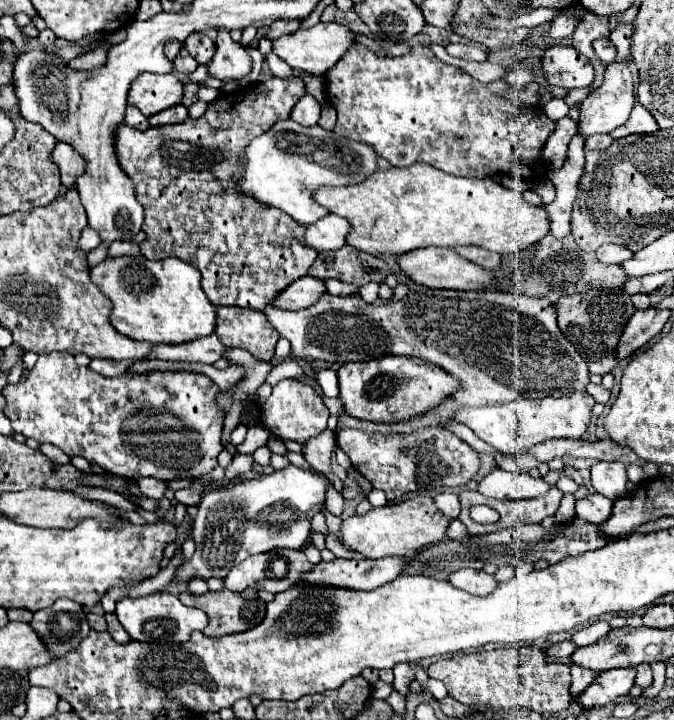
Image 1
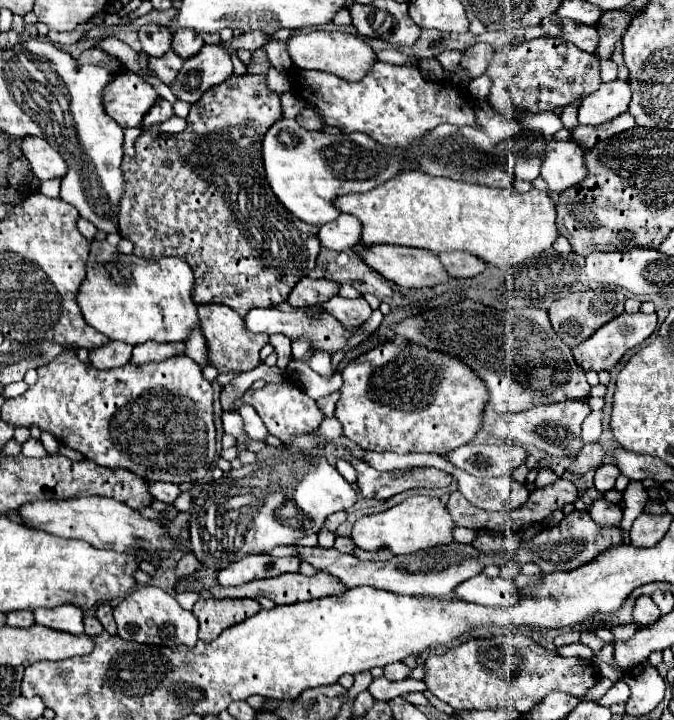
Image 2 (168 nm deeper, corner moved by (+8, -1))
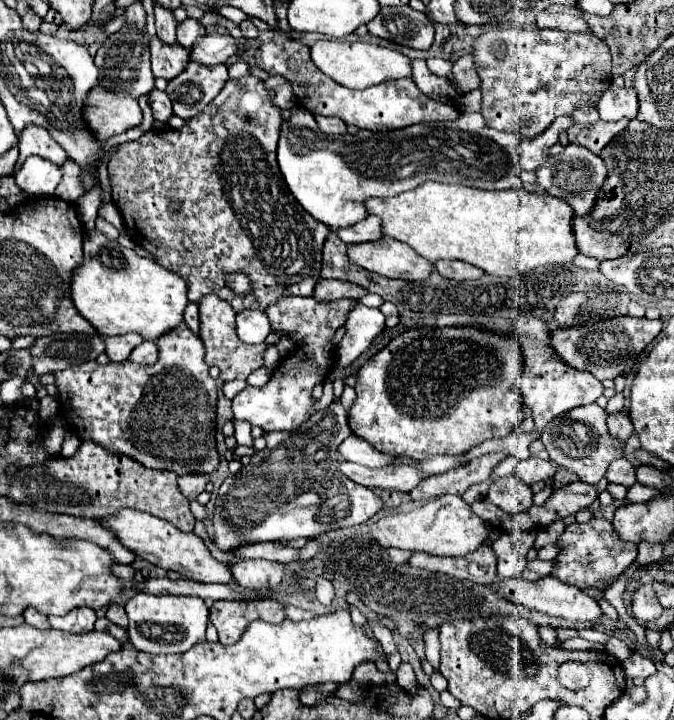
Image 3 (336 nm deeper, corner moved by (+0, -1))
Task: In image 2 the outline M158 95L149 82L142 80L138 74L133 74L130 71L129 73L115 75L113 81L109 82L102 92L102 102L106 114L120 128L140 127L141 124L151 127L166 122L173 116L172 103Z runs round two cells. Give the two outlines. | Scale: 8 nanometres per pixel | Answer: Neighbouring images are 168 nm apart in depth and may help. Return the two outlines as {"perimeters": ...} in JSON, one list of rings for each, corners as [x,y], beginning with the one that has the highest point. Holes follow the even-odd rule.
{"perimeters":[[[[131,71],[116,74],[102,92],[106,114],[120,128],[140,127],[150,107],[158,101],[157,91],[149,82]]],[[[158,98],[158,101],[154,103],[154,106],[150,107],[149,112],[144,116],[142,120],[143,126],[155,126],[162,122],[166,122],[173,116],[173,105],[168,100]]]]}

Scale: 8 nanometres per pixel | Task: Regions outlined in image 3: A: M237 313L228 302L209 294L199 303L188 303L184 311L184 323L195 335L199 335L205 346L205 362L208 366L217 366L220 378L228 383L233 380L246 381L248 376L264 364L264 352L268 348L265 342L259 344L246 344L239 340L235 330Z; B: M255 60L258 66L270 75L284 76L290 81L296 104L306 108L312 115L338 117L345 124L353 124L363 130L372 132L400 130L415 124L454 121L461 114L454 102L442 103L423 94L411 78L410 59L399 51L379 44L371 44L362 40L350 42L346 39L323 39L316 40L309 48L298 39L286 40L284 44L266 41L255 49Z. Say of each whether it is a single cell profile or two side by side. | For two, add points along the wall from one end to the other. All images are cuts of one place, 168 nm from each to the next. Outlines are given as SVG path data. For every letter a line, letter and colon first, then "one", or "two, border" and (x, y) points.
A: two, border (198, 303), (199, 319), (199, 334)
B: two, border (310, 48), (311, 61), (341, 85), (350, 88), (363, 88), (397, 77), (410, 77)

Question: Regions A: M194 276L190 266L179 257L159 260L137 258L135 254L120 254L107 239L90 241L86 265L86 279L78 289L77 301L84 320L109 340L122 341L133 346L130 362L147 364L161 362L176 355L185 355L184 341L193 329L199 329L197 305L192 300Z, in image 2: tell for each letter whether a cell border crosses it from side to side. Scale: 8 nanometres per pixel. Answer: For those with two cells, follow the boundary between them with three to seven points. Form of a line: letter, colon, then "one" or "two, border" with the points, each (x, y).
A: two, border (182, 343), (180, 341), (161, 342), (149, 340), (133, 346)

